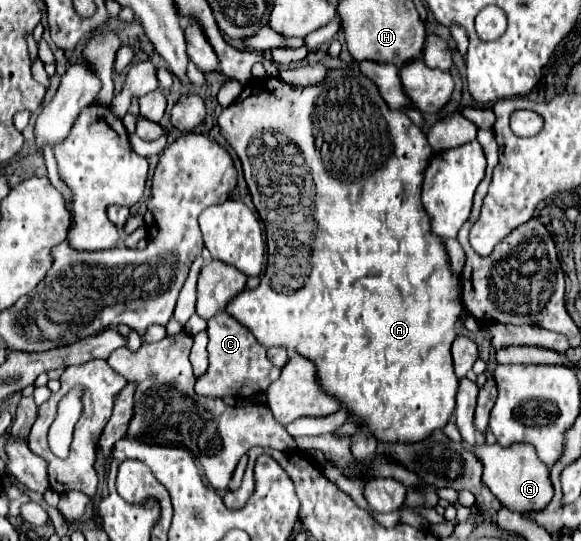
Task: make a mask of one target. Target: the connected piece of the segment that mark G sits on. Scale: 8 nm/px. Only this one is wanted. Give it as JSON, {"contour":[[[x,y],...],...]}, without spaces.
{"contour":[[[480,444],[478,446],[478,458],[484,466],[482,480],[492,490],[492,494],[500,500],[502,506],[506,506],[512,512],[524,514],[526,510],[542,510],[554,496],[552,480],[550,480],[550,468],[540,462],[536,450],[528,444],[514,444],[510,448],[502,448],[500,444]]]}

